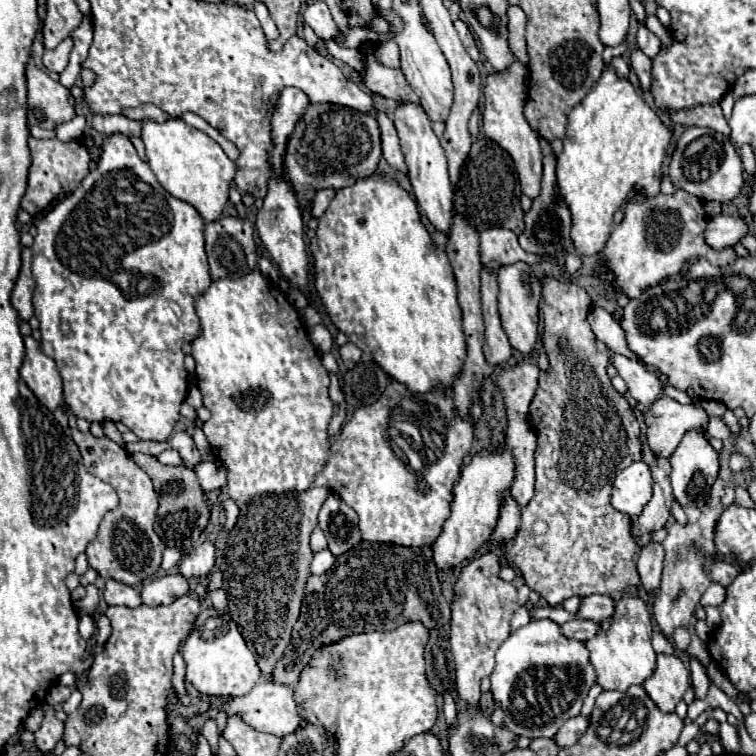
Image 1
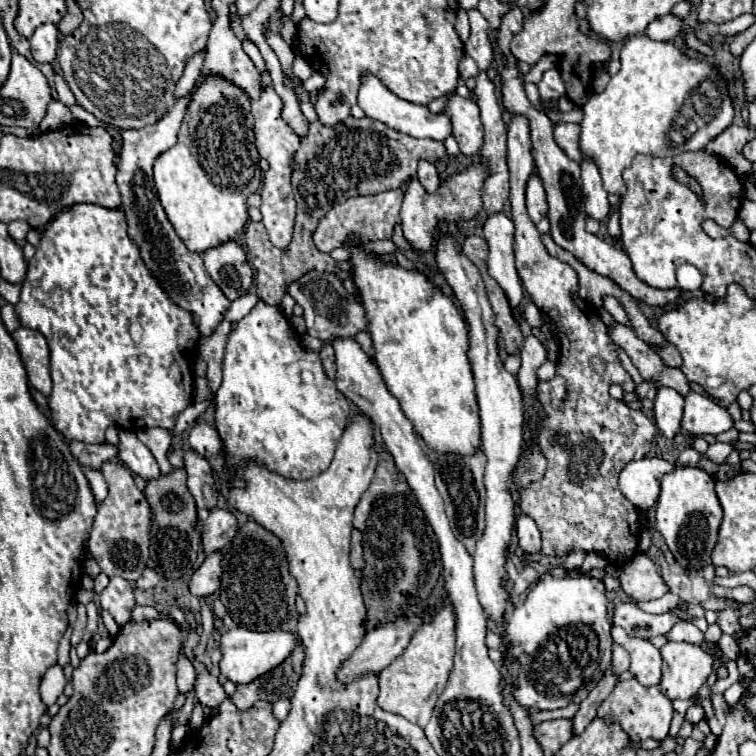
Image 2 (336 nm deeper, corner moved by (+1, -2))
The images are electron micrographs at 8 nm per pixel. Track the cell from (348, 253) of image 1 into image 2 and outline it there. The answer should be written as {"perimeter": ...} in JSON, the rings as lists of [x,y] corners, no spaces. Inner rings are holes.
{"perimeter":[[[350,234],[342,244],[342,248],[350,252],[348,262],[352,266],[352,280],[358,288],[358,300],[366,310],[368,332],[376,350],[374,360],[386,388],[400,402],[402,412],[430,448],[436,452],[456,452],[460,456],[472,454],[480,446],[480,420],[472,370],[466,358],[468,330],[460,310],[424,272],[406,270],[398,262],[384,262],[376,252],[366,252],[362,246],[364,244],[356,234]]]}

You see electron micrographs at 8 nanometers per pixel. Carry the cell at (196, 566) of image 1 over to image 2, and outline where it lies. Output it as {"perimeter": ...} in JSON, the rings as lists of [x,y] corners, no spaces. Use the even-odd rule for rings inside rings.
{"perimeter":[[[210,510],[210,516],[202,526],[204,552],[214,554],[226,548],[234,538],[236,530],[238,530],[238,524],[230,510]]]}

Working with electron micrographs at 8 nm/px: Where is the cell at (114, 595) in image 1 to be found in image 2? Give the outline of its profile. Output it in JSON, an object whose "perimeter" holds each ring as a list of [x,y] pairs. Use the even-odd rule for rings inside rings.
{"perimeter":[[[120,576],[110,578],[110,584],[100,594],[100,606],[112,614],[118,626],[126,624],[132,616],[132,608],[136,606],[132,584]]]}

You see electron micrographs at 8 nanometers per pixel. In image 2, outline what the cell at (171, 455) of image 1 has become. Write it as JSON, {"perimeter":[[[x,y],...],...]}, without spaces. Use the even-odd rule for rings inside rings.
{"perimeter":[[[120,430],[120,444],[118,444],[118,460],[126,464],[134,474],[142,476],[144,480],[158,478],[160,468],[152,452],[136,438],[130,430]]]}

